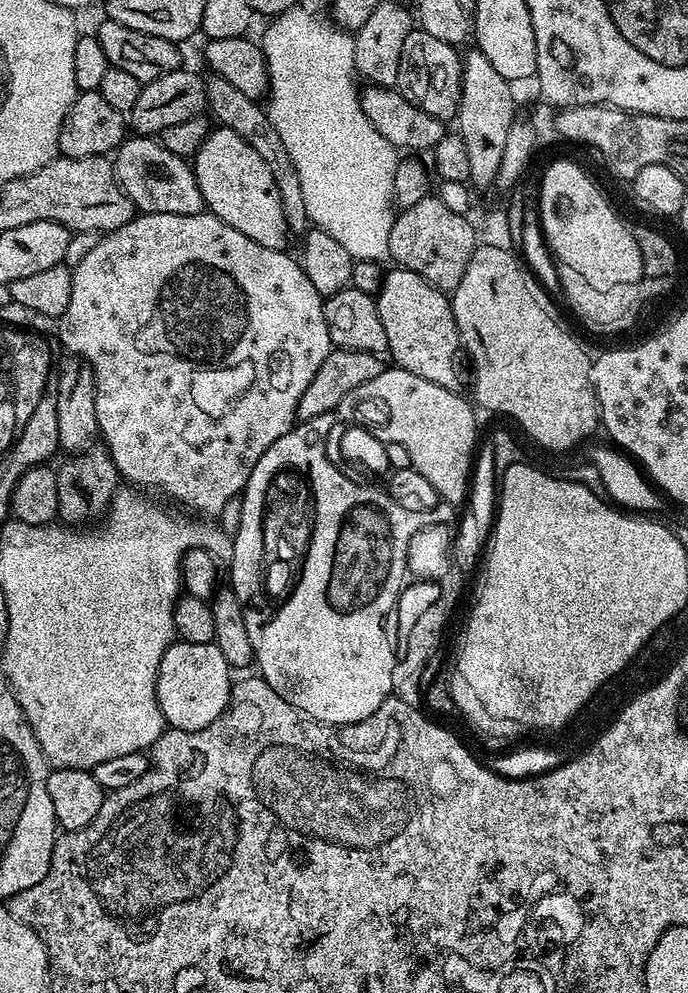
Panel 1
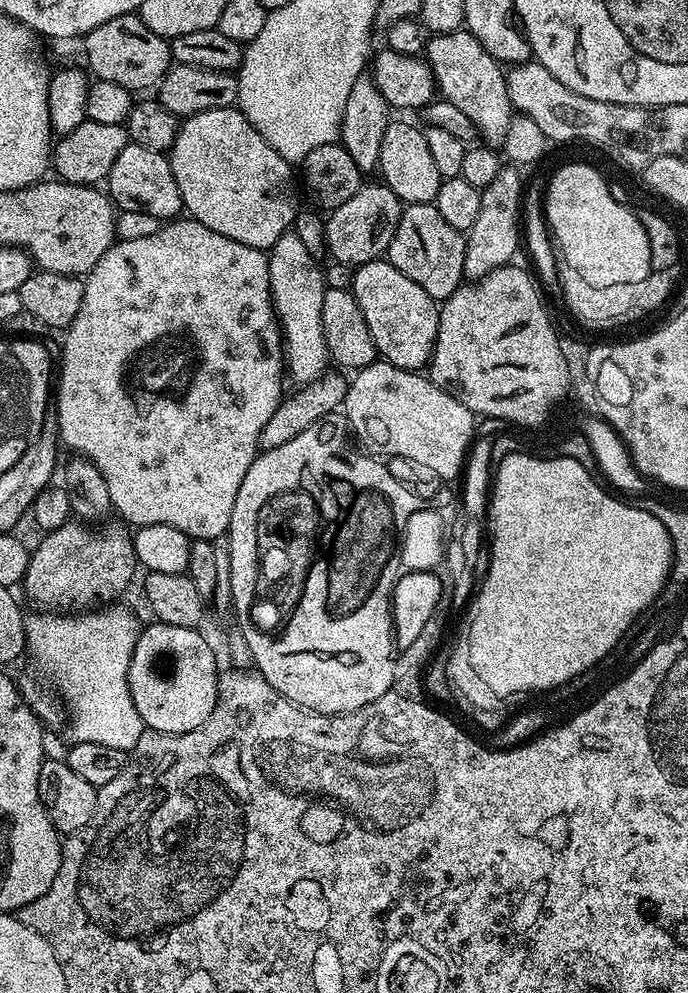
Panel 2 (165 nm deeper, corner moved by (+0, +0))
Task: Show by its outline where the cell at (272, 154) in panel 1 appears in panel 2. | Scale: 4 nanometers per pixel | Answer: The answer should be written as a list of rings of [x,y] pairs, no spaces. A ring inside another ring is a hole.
[[[289,230],[274,242],[272,248],[267,249],[268,273],[270,274],[270,294],[272,295],[272,309],[276,312],[276,322],[280,326],[280,334],[284,341],[284,363],[287,375],[293,385],[303,386],[314,383],[319,376],[329,371],[330,357],[326,338],[322,334],[322,298],[324,297],[325,282],[324,268],[317,257],[306,250],[305,243],[296,231]]]

